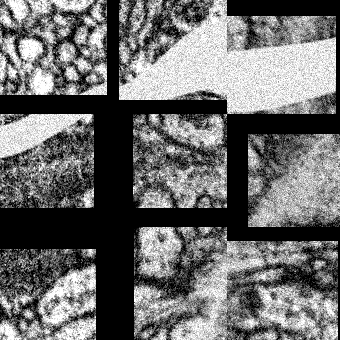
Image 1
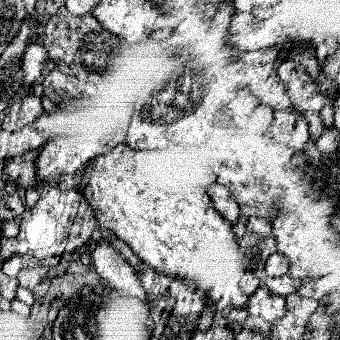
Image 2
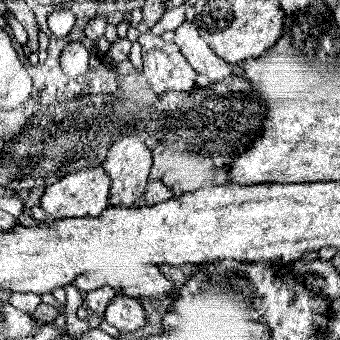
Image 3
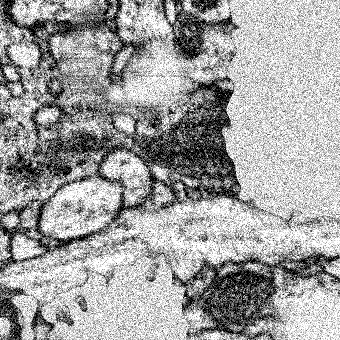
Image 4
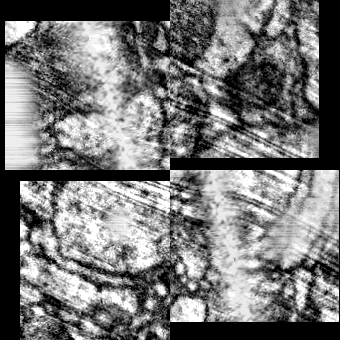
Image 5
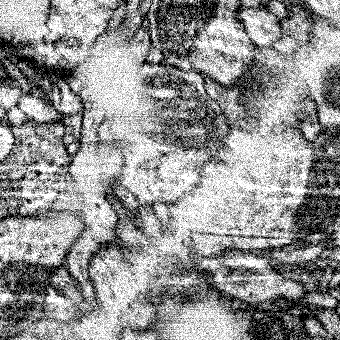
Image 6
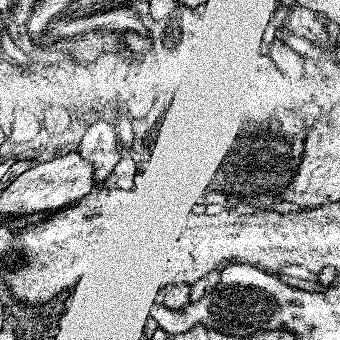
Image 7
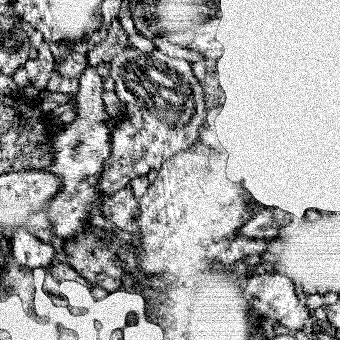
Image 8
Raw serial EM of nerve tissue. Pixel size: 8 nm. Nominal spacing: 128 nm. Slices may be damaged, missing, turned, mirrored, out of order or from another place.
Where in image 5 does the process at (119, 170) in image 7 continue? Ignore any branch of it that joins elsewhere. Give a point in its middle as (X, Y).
(72, 290)

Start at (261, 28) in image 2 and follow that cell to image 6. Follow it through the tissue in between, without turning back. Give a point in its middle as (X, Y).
(58, 13)

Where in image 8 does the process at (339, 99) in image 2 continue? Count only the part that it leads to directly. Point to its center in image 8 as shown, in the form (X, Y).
(11, 51)

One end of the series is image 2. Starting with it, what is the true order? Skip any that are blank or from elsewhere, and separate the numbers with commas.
2, 8, 6, 5, 1, 3, 4, 7

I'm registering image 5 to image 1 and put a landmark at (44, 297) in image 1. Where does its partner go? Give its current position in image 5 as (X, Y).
(68, 116)

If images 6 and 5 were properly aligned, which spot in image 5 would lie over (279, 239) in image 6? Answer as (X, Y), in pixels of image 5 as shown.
(144, 268)

